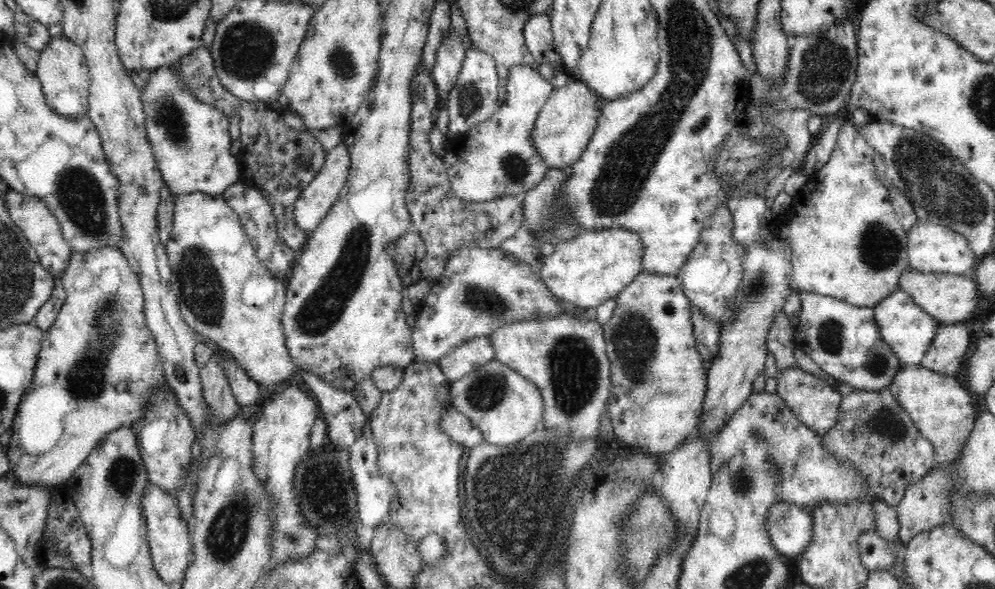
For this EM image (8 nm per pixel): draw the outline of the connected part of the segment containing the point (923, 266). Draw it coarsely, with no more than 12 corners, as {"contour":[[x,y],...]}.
{"contour":[[920,221],[907,231],[909,268],[974,276],[966,238]]}

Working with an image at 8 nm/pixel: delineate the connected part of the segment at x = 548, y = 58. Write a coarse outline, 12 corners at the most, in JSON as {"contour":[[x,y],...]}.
{"contour":[[548,14],[523,26],[525,43],[536,64],[560,66]]}

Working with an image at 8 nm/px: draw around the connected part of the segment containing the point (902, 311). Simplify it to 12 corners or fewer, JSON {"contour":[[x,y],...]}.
{"contour":[[903,290],[873,306],[902,366],[920,365],[941,325]]}

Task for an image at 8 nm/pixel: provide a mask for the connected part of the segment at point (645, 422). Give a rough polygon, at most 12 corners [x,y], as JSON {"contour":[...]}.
{"contour":[[642,272],[603,326],[616,437],[668,457],[707,364],[676,276]]}

